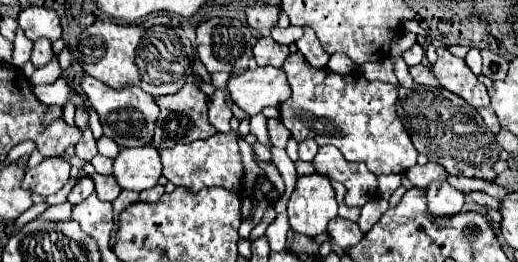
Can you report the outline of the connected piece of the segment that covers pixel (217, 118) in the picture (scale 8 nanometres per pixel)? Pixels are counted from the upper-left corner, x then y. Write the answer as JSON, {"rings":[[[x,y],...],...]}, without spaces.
{"rings":[[[217,90],[213,96],[207,98],[209,104],[209,122],[219,133],[228,133],[231,130],[231,110],[225,106],[225,92]]]}

